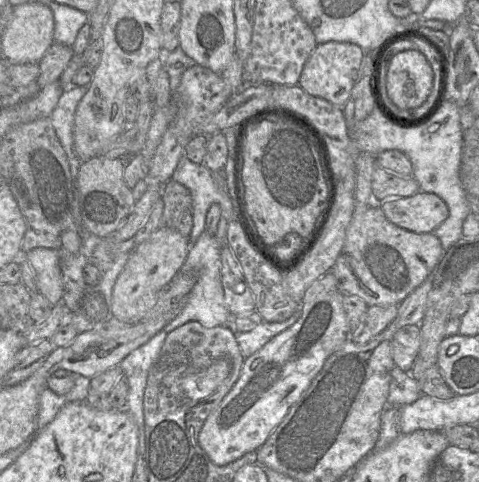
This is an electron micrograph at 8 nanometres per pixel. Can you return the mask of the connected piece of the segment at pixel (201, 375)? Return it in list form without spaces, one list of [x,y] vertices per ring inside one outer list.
[[[225,358],[216,360],[207,369],[180,380],[181,389],[192,400],[210,396],[229,376],[231,365]]]

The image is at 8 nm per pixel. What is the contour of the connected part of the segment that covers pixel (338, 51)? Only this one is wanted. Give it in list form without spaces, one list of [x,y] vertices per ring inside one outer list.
[[[330,41],[317,45],[306,61],[298,85],[308,94],[329,101],[343,109],[361,76],[365,50],[350,42]]]

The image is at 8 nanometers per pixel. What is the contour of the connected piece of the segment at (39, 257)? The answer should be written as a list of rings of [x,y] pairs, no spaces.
[[[37,247],[27,252],[27,260],[36,273],[39,293],[57,304],[63,295],[58,250]]]

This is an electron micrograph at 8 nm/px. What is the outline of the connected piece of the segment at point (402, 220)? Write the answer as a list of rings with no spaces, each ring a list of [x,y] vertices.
[[[420,190],[408,197],[391,197],[381,202],[380,207],[389,221],[416,233],[432,233],[449,217],[443,199]]]

